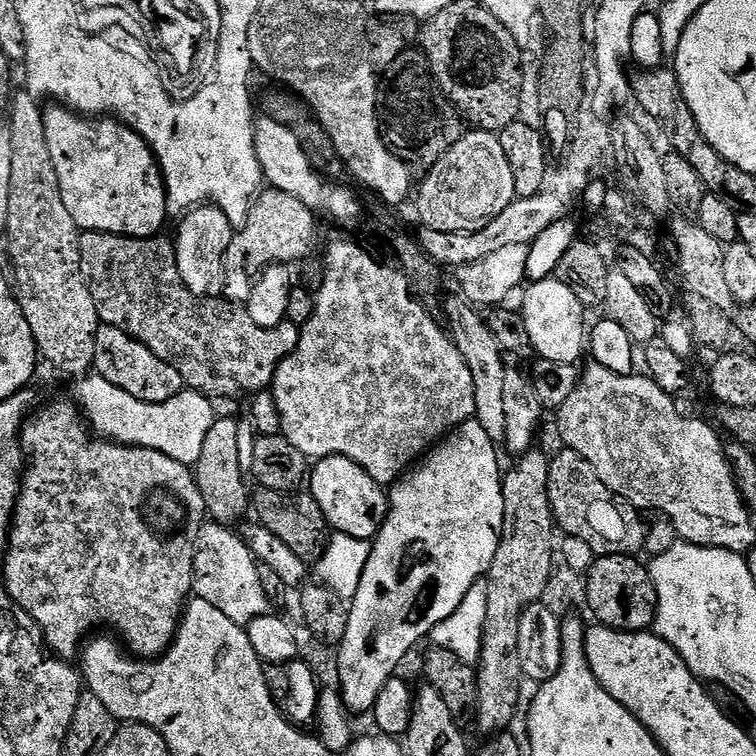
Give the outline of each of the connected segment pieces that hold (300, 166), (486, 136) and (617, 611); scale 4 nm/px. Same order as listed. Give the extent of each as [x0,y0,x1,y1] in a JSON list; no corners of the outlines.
[[254,115,360,224],[415,130,517,232],[586,556,656,632]]

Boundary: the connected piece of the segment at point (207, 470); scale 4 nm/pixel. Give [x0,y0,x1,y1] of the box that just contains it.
[194,418,250,526]

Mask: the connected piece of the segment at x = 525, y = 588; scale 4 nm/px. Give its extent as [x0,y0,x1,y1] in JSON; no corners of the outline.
[476,450,554,734]

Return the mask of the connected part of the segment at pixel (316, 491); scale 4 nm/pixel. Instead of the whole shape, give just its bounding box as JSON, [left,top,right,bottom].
[310,456,388,541]

